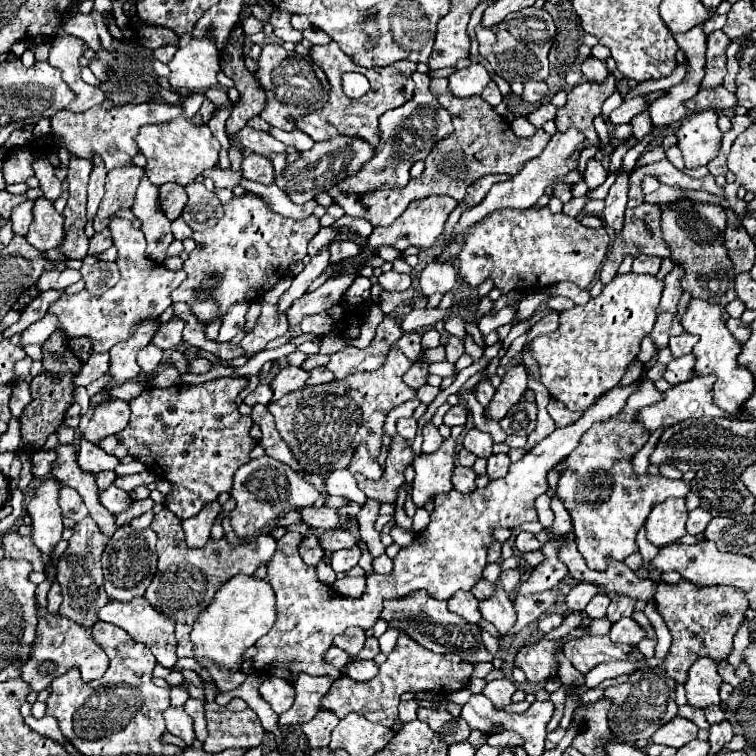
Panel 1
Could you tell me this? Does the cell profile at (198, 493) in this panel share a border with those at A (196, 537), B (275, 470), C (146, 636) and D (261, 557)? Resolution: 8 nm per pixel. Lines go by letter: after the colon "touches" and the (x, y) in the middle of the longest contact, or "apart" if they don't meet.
A: touches (199, 510)
B: touches (235, 472)
C: apart
D: touches (172, 513)

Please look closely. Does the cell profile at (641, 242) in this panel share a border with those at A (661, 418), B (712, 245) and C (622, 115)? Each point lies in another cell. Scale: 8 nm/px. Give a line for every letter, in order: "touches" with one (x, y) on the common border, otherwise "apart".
A: apart
B: touches (661, 232)
C: apart

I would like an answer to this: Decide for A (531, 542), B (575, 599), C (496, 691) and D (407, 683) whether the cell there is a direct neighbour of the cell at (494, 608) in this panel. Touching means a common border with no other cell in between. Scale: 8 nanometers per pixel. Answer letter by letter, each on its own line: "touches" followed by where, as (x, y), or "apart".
A: apart
B: apart
C: apart
D: apart

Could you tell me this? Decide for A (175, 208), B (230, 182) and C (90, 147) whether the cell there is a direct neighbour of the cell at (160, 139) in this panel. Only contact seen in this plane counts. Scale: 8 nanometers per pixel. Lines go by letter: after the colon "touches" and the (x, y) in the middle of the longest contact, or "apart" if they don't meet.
A: touches (172, 182)
B: touches (208, 168)
C: touches (154, 123)

